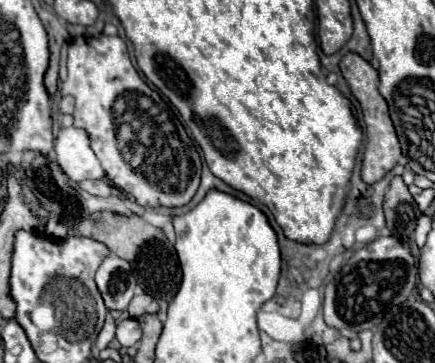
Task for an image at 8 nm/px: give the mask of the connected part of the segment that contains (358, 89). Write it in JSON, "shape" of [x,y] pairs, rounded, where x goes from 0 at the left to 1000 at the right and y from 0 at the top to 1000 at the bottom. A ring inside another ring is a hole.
{"shape":[[[798,146],[784,174],[779,174],[779,190],[784,190],[784,207],[793,212],[811,267],[825,278],[830,289],[830,306],[834,306],[834,333],[839,333],[839,377],[844,377],[844,399],[839,399],[839,427],[834,427],[834,460],[830,460],[830,493],[844,504],[844,510],[857,510],[867,499],[880,493],[880,482],[890,482],[908,455],[913,444],[922,438],[922,405],[917,405],[917,383],[913,383],[913,366],[903,355],[903,339],[894,328],[894,300],[890,300],[890,284],[885,273],[871,262],[867,251],[867,234],[871,234],[871,207],[867,196],[853,185],[853,174],[844,174],[839,163],[830,163],[825,152],[816,146]],[[885,416],[885,466],[880,466],[880,444],[876,444],[876,427]]]}

